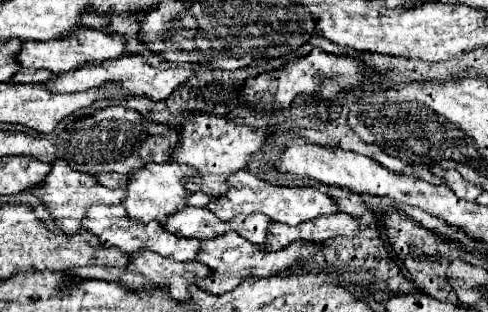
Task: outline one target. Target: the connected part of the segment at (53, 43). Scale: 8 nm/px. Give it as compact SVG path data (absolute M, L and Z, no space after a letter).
M74 28L72 32L46 42L22 42L20 52L16 54L16 60L22 68L44 68L54 74L74 70L82 64L102 64L106 60L116 60L124 54L124 38L118 34L108 34L102 30L90 30L90 28Z

